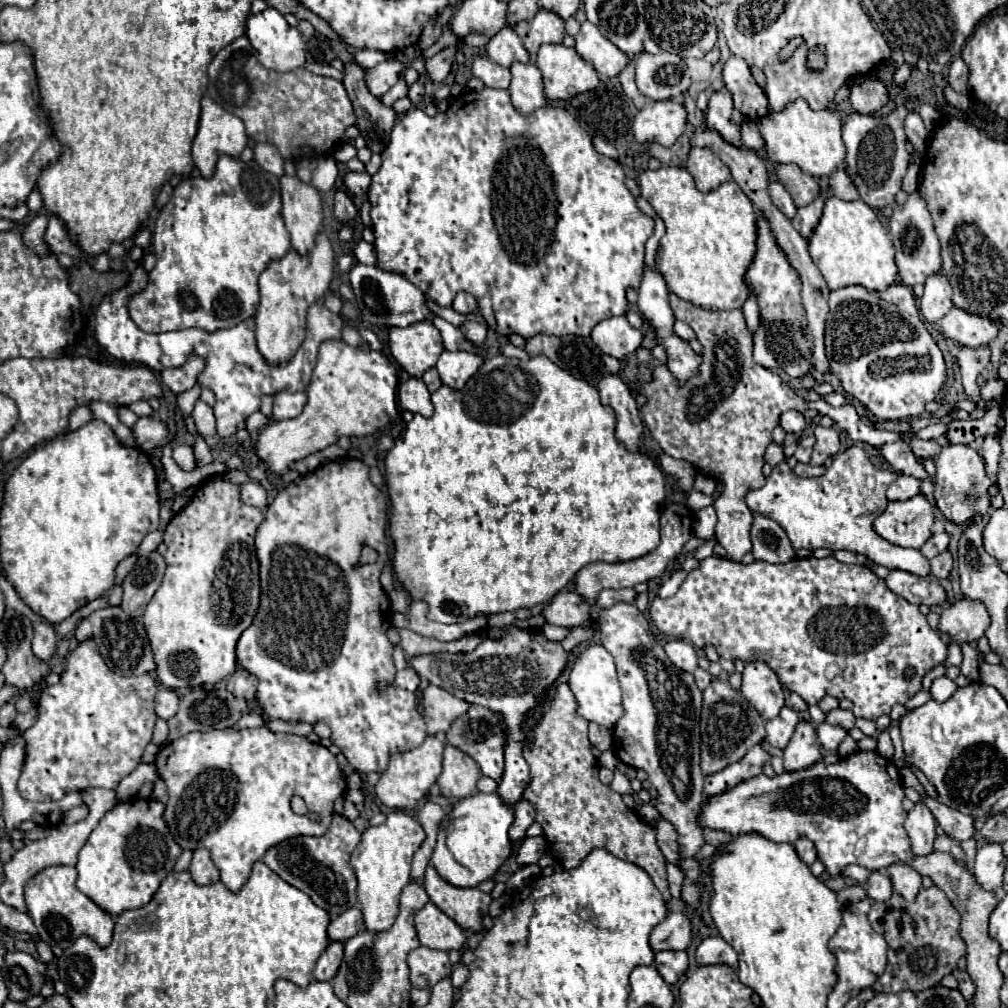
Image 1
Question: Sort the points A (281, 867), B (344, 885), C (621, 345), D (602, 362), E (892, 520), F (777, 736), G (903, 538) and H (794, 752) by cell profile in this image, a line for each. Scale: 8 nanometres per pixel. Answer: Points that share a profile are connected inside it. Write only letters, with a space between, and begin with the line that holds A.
A B
C
D
E G
F
H

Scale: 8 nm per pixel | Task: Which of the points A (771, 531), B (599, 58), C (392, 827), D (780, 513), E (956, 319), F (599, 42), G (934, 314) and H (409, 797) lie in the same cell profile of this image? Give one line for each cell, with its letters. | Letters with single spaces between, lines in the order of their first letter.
A
B F
C
D
E
G
H

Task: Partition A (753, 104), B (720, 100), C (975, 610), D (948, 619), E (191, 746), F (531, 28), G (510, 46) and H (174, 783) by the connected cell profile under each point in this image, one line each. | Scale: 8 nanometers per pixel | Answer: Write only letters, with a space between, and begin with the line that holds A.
A
B
C D
E H
F
G

